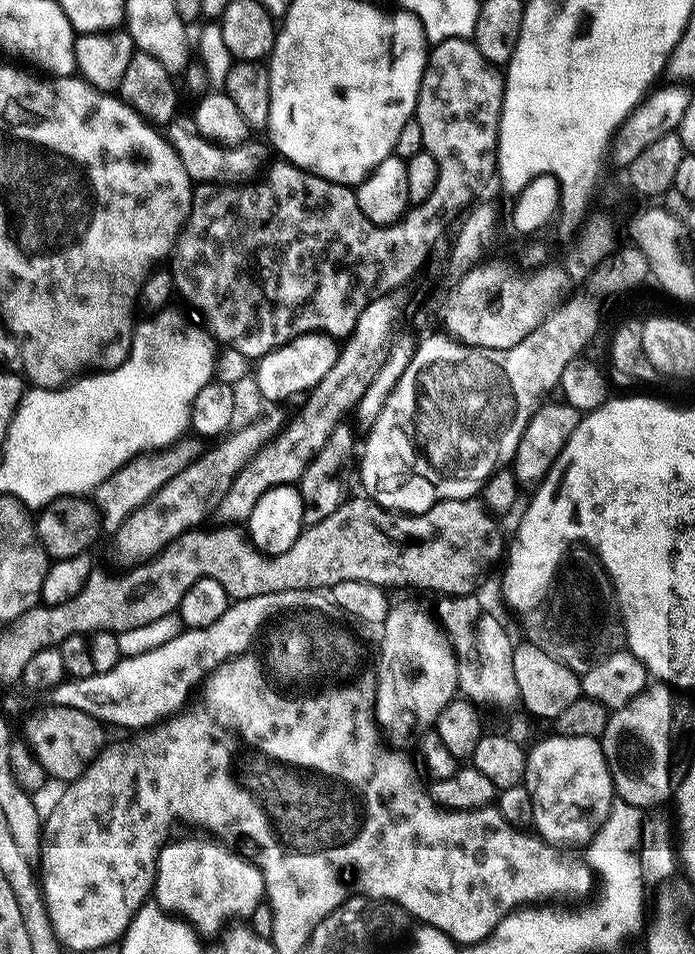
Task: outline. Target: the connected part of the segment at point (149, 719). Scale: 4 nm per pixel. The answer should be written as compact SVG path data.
M302 588L232 600L226 614L222 614L222 618L218 618L218 622L213 622L211 626L180 630L177 636L162 641L157 648L148 648L145 652L134 653L133 656L125 655L116 663L114 670L95 671L91 676L81 680L65 679L63 684L52 689L51 703L61 704L70 710L82 710L82 714L90 714L97 722L105 726L117 724L120 728L132 728L128 730L145 729L169 714L177 713L184 706L182 704L191 692L192 686L196 683L199 685L205 676L219 664L223 664L229 658L245 655L249 651L248 647L252 644L252 636L254 640L267 613L276 612L276 608L284 608L284 604L320 604L320 608L324 608L324 604L329 601L330 598L323 593L306 594L305 589Z

